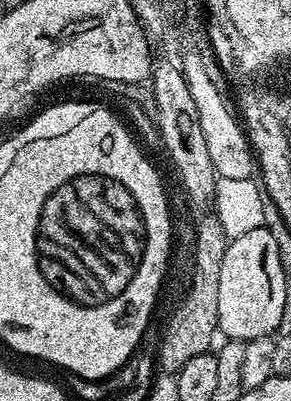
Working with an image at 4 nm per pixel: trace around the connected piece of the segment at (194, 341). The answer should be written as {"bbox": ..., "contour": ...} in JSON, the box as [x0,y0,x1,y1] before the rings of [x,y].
{"bbox":[158,214,228,374],"contour":[[[208,214],[204,221],[195,225],[196,245],[190,261],[192,277],[188,280],[188,289],[184,292],[184,297],[180,300],[180,305],[172,312],[172,317],[168,320],[168,329],[164,332],[164,341],[160,344],[160,354],[158,352],[158,368],[162,373],[175,374],[190,362],[190,358],[209,351],[213,347],[212,339],[218,336],[220,323],[218,322],[218,278],[222,275],[222,258],[225,250],[228,249],[228,239],[226,234],[222,234],[222,226],[217,222],[215,215]]]}

